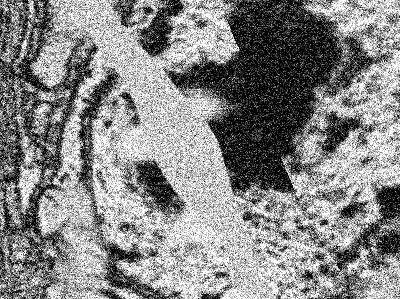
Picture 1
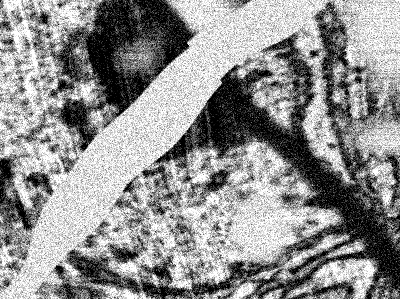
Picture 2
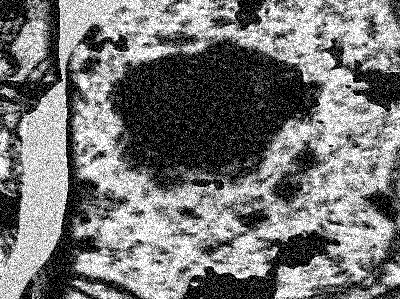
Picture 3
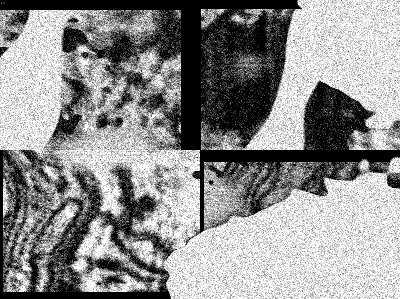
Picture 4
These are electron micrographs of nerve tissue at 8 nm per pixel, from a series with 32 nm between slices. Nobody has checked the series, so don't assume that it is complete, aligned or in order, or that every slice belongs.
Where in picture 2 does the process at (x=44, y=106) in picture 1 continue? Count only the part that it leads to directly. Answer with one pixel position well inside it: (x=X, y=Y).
(x=360, y=97)

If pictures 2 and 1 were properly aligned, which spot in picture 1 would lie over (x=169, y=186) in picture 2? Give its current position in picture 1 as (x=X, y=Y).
(x=282, y=213)

